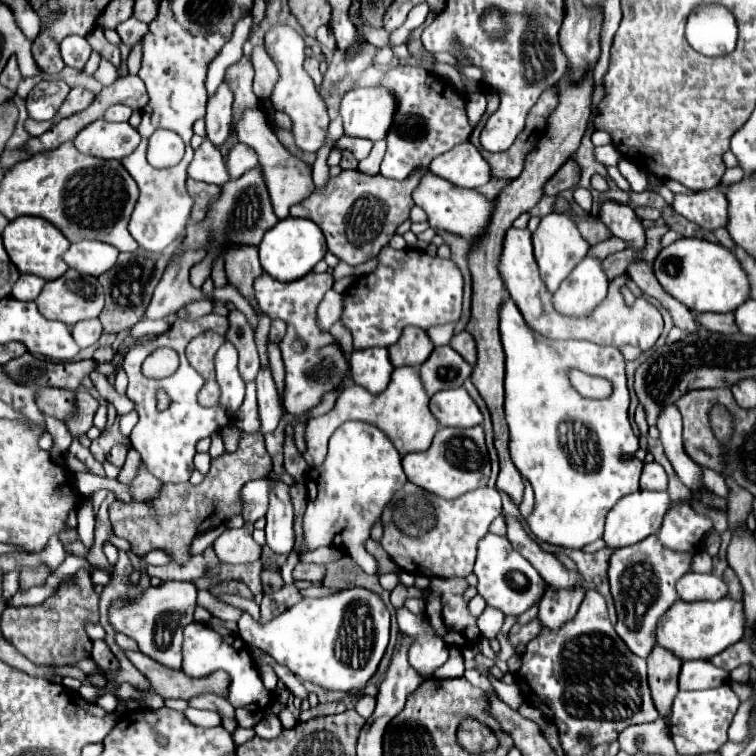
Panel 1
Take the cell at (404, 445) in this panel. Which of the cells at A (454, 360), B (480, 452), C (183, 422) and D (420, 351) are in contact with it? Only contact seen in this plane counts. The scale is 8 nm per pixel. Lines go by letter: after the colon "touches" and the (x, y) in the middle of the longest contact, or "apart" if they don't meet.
A: touches (423, 383)
B: touches (426, 448)
C: apart
D: touches (407, 365)

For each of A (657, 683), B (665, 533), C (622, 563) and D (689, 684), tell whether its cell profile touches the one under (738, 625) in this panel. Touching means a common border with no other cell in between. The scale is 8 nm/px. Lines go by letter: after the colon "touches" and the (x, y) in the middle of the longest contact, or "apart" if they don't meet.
A: touches (671, 650)
B: apart
C: touches (660, 618)
D: touches (696, 659)

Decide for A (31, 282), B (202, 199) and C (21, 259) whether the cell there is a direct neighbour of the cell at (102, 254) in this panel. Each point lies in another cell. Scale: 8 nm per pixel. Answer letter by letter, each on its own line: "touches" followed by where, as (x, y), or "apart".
A: apart
B: apart
C: touches (63, 257)

